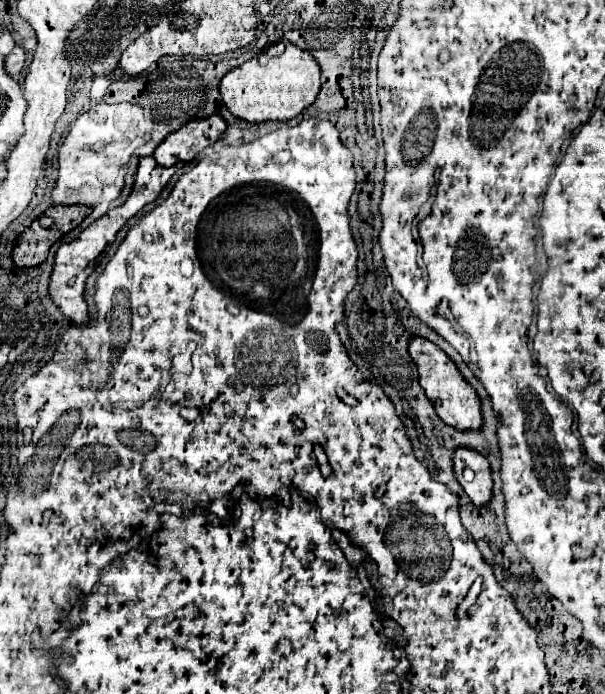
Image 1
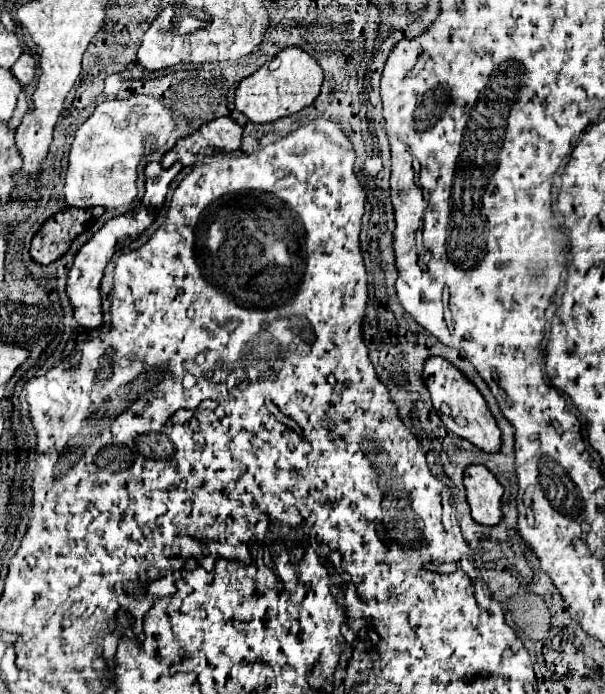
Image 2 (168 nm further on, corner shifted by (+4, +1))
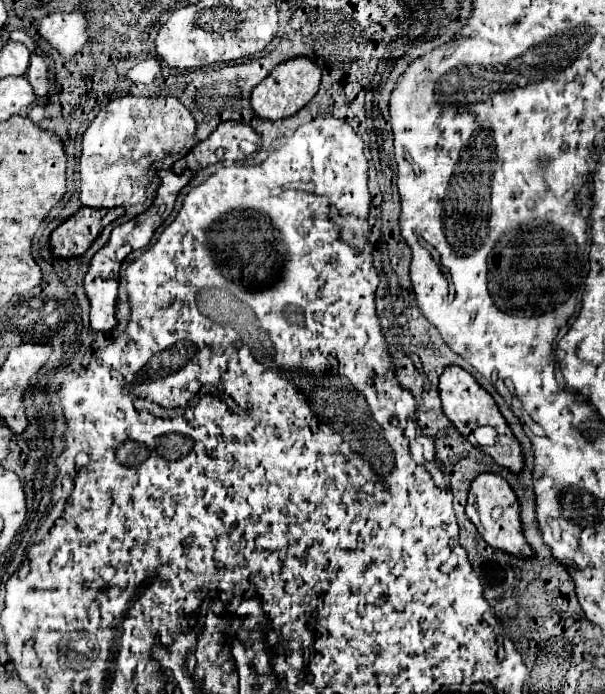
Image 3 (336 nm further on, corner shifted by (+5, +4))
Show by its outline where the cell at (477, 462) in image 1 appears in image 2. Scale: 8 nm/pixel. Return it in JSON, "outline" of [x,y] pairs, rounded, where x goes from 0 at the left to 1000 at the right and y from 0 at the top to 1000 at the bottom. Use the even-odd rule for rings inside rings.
{"outline":[[[777,670],[767,682],[767,702],[780,733],[780,748],[793,756],[817,759],[830,745],[833,702],[800,670]]]}

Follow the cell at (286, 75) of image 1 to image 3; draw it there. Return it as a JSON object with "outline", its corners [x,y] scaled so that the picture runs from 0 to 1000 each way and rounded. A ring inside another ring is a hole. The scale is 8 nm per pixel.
{"outline":[[[504,81],[481,84],[478,89],[461,95],[458,104],[445,107],[435,118],[428,118],[418,127],[415,141],[412,141],[415,156],[428,170],[441,170],[441,173],[461,173],[461,170],[484,167],[524,135],[527,115],[531,115],[531,98],[524,95],[521,86],[504,84]]]}

